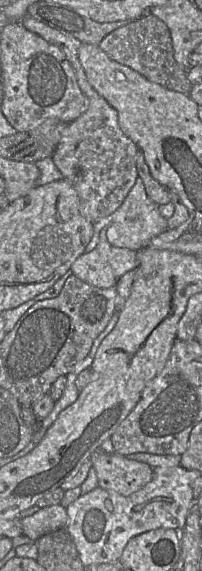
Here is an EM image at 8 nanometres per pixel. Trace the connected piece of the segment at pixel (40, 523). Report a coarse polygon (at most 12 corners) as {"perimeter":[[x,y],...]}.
{"perimeter":[[44,507],[20,520],[23,535],[34,541],[66,528],[67,510]]}

